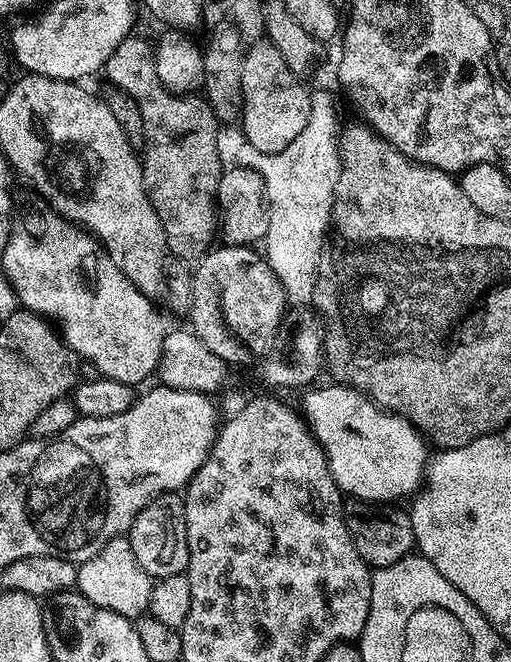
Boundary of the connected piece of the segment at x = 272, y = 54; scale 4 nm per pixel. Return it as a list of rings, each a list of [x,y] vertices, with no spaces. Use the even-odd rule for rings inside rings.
[[[262,38],[246,54],[246,62],[242,62],[242,94],[244,95],[244,107],[242,109],[242,125],[244,124],[244,136],[247,147],[256,152],[274,154],[286,150],[302,129],[306,126],[306,118],[310,118],[310,102],[312,101],[309,89],[304,89],[304,84],[299,75],[286,66],[286,58],[278,54],[278,46],[274,46],[266,38]]]

